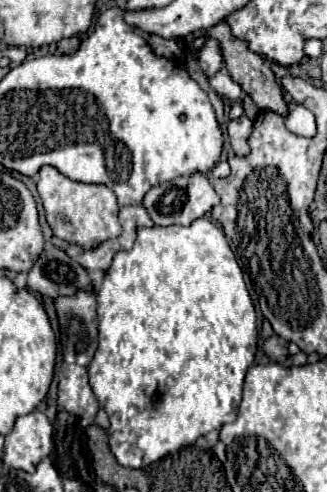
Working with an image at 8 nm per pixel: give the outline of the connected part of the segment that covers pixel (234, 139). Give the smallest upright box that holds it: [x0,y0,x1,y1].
[227,115,253,157]

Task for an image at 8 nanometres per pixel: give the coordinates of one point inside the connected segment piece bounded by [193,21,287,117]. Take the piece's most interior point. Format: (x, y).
(247, 68)

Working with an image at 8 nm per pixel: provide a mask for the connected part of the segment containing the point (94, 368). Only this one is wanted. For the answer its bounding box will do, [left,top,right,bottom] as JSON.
[89,217,257,469]

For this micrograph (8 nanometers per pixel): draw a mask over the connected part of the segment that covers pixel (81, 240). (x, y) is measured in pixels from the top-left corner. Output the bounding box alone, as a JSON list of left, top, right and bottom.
[37,165,121,247]

